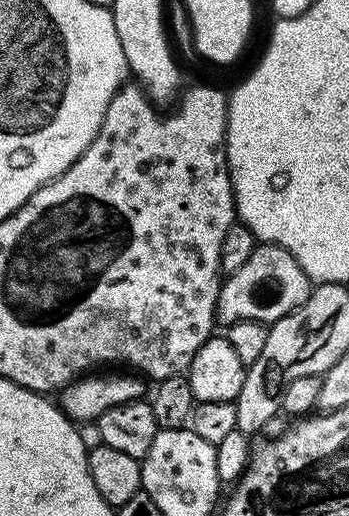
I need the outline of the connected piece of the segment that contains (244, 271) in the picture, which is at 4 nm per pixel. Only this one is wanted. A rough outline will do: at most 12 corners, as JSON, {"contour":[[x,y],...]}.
{"contour":[[261,243],[224,278],[217,319],[272,323],[309,298],[295,255]]}

